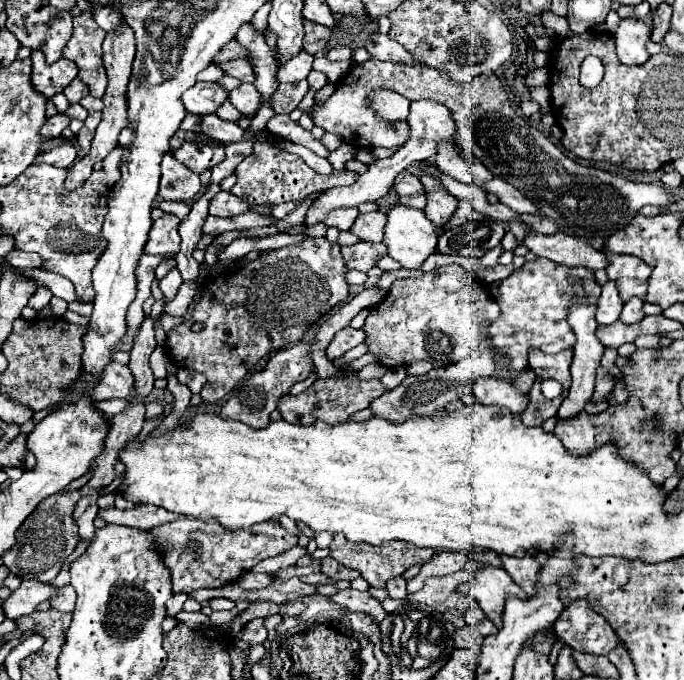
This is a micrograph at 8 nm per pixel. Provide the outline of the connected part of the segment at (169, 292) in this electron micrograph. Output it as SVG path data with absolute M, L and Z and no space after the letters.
M173 268L160 282L159 287L164 293L164 300L166 306L170 300L173 300L175 294L178 291L178 288L183 283L183 279L181 277L180 272L177 268Z

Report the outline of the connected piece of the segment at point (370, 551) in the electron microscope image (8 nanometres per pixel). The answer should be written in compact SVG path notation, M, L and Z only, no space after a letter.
M339 534L339 540L333 540L329 550L331 550L333 558L337 562L341 562L345 568L353 568L361 576L365 576L373 588L385 588L385 582L389 578L401 576L407 568L426 562L435 554L435 550L432 548L417 548L409 542L389 542L389 544L381 544L381 546L371 546L365 542L351 542L345 538L345 534Z

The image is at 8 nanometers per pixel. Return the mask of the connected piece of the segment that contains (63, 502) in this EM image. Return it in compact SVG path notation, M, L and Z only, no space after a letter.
M63 490L59 494L45 498L31 512L31 516L25 518L25 524L21 524L21 528L17 530L17 540L13 548L9 548L9 552L1 556L3 564L11 570L11 574L19 576L21 580L35 578L41 582L51 582L59 574L63 562L79 542L77 522L73 520L73 510L79 500L81 500L81 490Z

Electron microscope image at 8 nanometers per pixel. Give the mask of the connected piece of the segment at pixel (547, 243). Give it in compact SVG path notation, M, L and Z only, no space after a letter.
M529 232L525 234L523 246L527 246L529 252L533 252L535 256L555 260L557 264L563 264L563 266L583 266L593 272L599 268L605 268L605 264L609 262L607 256L601 254L601 250L593 250L589 244L577 238L571 238L563 232L549 234L549 236Z

